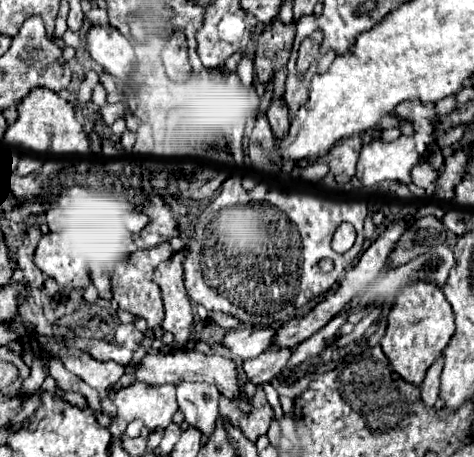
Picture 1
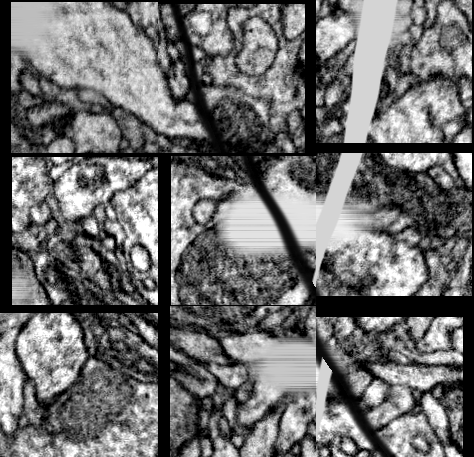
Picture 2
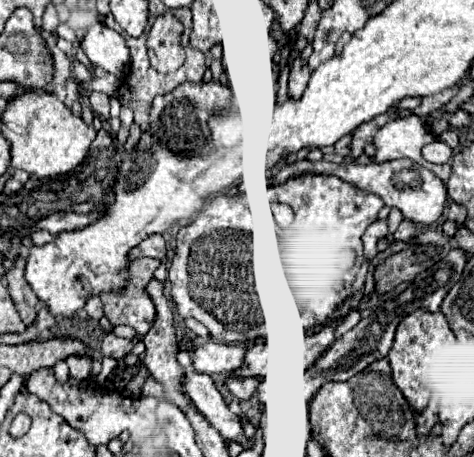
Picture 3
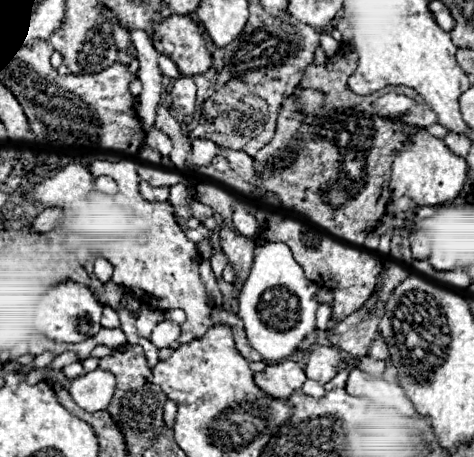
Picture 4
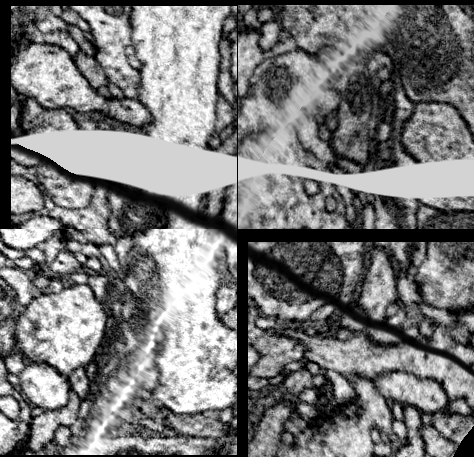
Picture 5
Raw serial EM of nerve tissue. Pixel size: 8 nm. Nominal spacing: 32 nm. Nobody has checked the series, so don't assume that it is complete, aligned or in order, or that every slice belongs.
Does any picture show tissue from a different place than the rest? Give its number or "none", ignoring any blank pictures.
4

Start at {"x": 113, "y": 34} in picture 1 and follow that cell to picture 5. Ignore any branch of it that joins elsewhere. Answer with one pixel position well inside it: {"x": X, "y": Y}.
{"x": 26, "y": 230}

